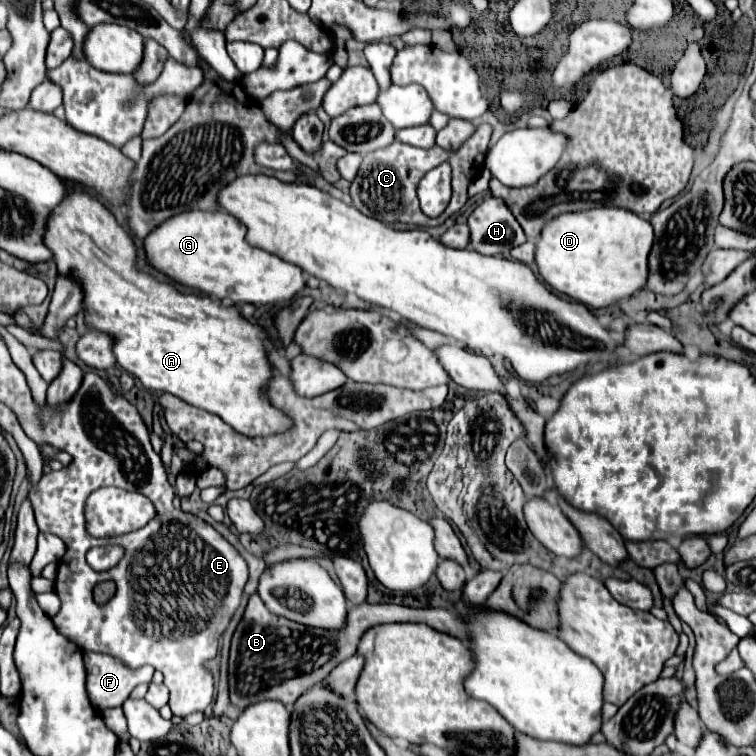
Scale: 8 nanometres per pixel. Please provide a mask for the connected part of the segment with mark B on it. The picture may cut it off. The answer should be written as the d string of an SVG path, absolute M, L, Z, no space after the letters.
M258 593L248 599L248 609L244 611L230 645L228 657L228 687L230 703L244 711L248 705L258 701L280 701L284 705L294 705L296 699L308 693L316 683L320 683L338 663L356 653L358 641L366 629L380 623L426 623L436 631L448 633L462 641L468 641L466 627L462 619L448 609L412 609L402 605L352 605L348 609L346 625L342 629L318 629L306 627L286 617L270 613Z

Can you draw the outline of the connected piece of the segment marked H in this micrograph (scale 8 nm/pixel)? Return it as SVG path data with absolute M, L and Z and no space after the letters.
M498 197L484 199L472 211L472 215L468 219L468 225L470 225L470 233L472 233L470 249L474 249L474 251L478 251L482 255L506 255L506 253L510 253L512 247L518 247L518 245L522 245L526 241L526 235L524 235L522 227L518 225L518 221L514 219L512 211Z

